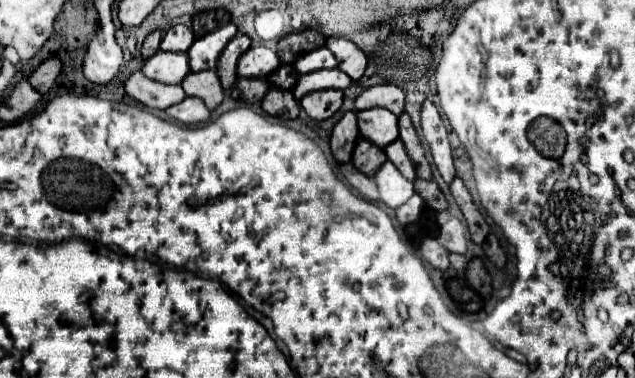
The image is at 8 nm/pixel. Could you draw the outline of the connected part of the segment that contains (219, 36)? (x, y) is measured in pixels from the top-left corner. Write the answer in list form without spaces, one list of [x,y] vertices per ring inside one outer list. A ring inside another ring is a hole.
[[[230,23],[230,25],[224,25],[222,29],[198,39],[190,51],[188,51],[188,57],[190,57],[190,71],[204,71],[204,69],[214,69],[226,43],[236,35],[236,25]]]

